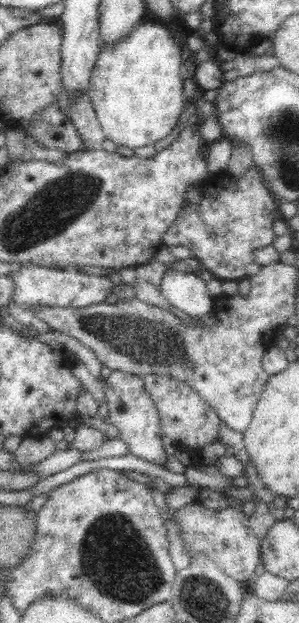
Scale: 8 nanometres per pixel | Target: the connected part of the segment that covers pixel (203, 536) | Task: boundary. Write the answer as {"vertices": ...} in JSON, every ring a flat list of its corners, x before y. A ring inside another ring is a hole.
{"vertices":[[191,502,178,511,175,511,172,521,178,529,184,552,190,559,204,555,204,557,208,557,213,563,216,563,229,577,242,582,252,576,255,573,255,569,257,569,257,564,260,561,260,537,251,531,247,514,233,509,230,506,226,508,223,510,212,510,211,508]]}

